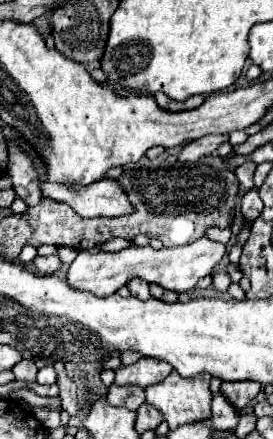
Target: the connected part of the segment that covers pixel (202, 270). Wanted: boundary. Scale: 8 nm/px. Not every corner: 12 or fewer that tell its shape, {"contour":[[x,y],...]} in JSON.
{"contour":[[208,237],[160,251],[80,251],[72,289],[116,293],[132,277],[184,293],[212,275],[226,245]]}

